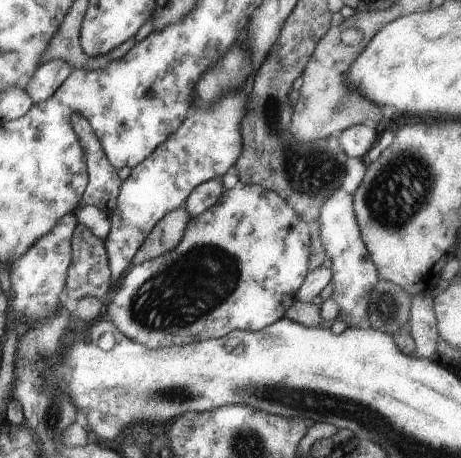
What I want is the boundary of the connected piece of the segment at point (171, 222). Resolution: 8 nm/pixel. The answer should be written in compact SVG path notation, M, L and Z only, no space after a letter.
M183 207L176 208L168 213L153 227L149 233L148 239L142 244L142 247L134 256L132 265L138 265L151 259L156 259L164 253L172 251L181 243L185 229L189 225L192 215Z

